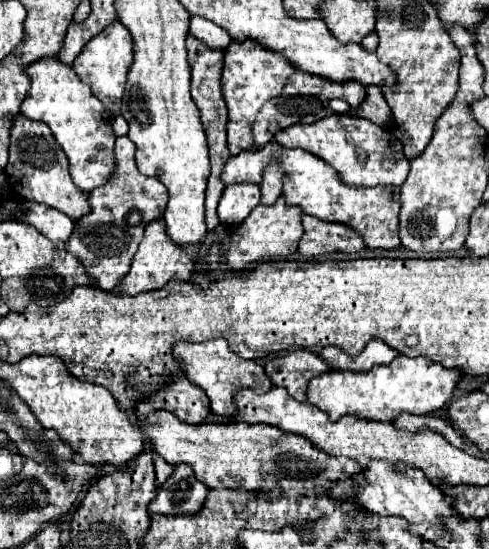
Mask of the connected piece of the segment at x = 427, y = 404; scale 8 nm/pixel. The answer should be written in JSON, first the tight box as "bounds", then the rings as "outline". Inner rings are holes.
{"bounds":[307,354,461,422],"outline":[[[399,354],[391,364],[373,366],[369,372],[351,374],[333,370],[315,376],[307,384],[307,402],[325,410],[331,420],[355,416],[393,422],[393,418],[399,418],[403,412],[427,414],[443,408],[451,400],[459,374],[461,374],[459,370],[447,370],[425,356],[409,358]]]}

